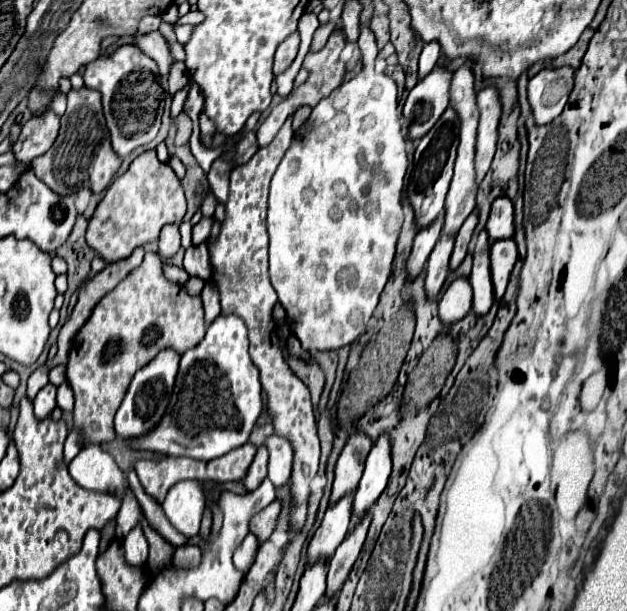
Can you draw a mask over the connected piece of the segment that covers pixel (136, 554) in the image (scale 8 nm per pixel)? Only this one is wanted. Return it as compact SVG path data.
M141 525L133 527L129 531L129 535L123 539L123 547L125 547L125 557L129 561L129 565L145 565L147 563L147 539L143 535Z

